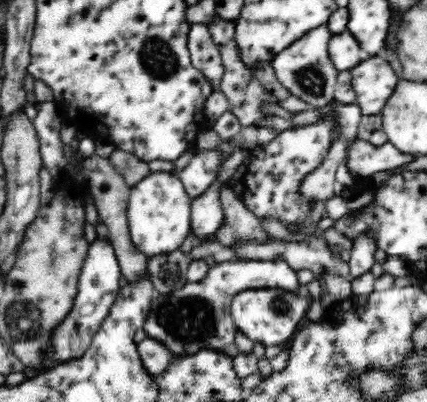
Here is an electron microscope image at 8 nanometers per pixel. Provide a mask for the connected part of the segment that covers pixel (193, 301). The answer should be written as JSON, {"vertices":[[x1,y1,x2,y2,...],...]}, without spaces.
{"vertices":[[283,260,217,263,210,267,207,280,201,284,189,283,183,290,169,296,156,295,143,327,151,338,163,343,175,357,215,349,233,359,240,354,233,340,238,330,230,313,233,296,245,290,267,288,297,293,301,286,297,273]]}

